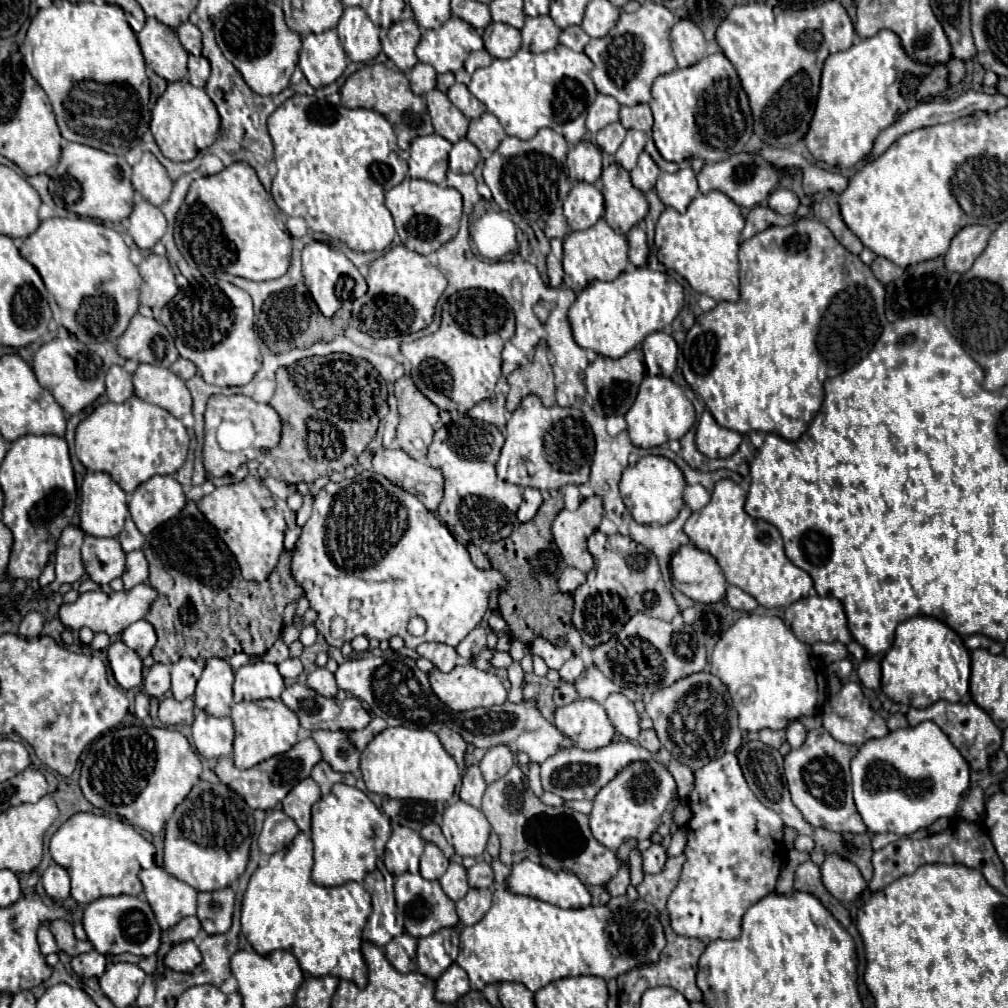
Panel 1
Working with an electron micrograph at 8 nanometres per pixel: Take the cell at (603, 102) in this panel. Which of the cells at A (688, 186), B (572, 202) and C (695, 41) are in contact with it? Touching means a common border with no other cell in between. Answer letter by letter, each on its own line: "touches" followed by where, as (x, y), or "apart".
A: apart
B: apart
C: apart

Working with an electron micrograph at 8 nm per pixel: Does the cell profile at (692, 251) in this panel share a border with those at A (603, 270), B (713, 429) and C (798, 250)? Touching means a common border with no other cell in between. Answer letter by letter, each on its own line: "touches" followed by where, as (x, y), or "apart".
A: apart
B: apart
C: touches (739, 277)

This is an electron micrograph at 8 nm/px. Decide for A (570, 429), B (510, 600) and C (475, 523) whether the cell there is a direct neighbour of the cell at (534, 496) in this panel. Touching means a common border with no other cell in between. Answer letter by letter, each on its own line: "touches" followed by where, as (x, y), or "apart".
A: touches (542, 489)
B: touches (534, 514)
C: touches (520, 504)

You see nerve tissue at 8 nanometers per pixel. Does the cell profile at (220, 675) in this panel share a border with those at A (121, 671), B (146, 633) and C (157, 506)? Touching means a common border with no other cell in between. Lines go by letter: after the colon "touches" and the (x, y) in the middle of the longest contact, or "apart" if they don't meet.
A: apart
B: apart
C: apart

